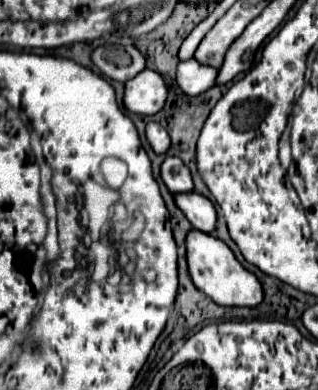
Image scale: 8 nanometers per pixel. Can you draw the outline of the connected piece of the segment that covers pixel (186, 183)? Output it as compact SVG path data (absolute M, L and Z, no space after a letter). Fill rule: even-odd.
M167 157L161 163L161 179L171 193L193 191L193 181L189 169L177 157Z

